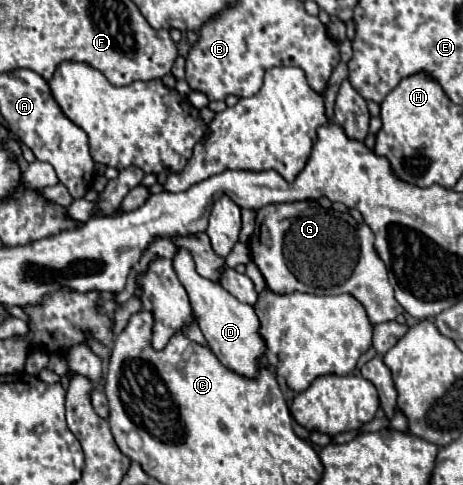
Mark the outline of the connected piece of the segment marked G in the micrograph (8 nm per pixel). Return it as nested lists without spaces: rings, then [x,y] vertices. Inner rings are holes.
[[[317,201],[267,205],[259,209],[249,251],[267,287],[275,293],[349,293],[365,307],[371,325],[395,321],[403,313],[403,307],[393,297],[387,267],[373,247],[373,231],[367,225],[359,225],[351,215],[323,209]]]

